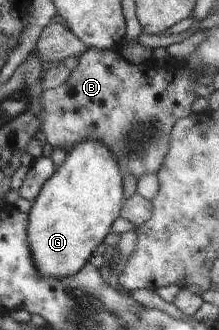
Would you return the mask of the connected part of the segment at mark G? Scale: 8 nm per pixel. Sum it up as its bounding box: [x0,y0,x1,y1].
[26,140,123,280]

